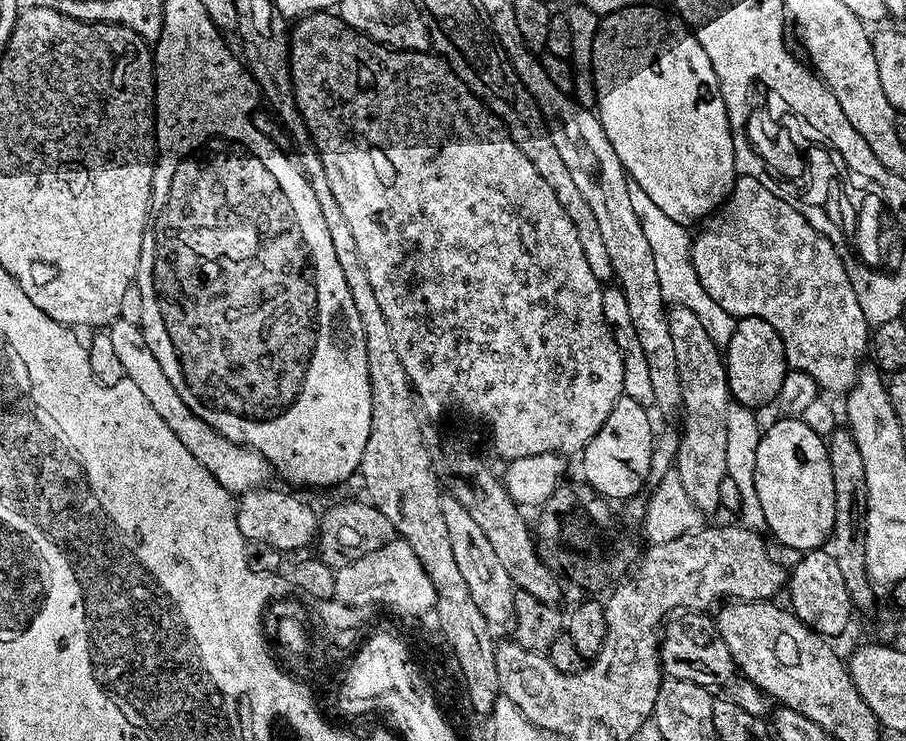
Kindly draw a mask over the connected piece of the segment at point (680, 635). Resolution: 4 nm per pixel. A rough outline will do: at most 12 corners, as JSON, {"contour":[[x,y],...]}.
{"contour":[[669,619],[665,677],[715,689],[737,671],[715,623]]}

